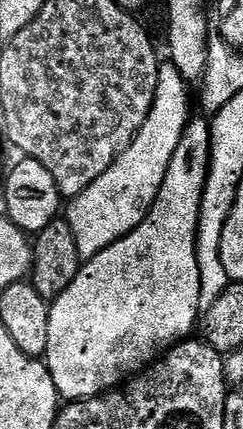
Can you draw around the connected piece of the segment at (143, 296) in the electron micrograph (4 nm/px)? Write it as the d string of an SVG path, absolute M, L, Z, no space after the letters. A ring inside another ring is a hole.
M190 119L189 124L183 130L183 138L179 138L179 146L175 149L174 156L171 157L171 166L167 166L167 178L163 178L163 186L159 186L159 194L143 222L131 230L119 242L107 246L99 254L95 254L90 260L84 261L71 286L59 294L57 300L49 305L49 317L51 318L51 327L47 333L47 350L44 354L45 365L49 367L51 378L57 387L58 397L62 401L72 402L74 400L86 400L92 396L99 396L102 392L110 392L111 389L125 383L126 380L137 375L138 372L149 367L154 360L165 355L169 349L180 344L182 340L194 335L193 327L196 329L199 324L199 317L203 310L199 306L199 258L197 257L197 227L199 226L199 210L203 202L203 190L207 182L209 173L209 159L211 158L211 134L209 133L211 124L208 119L197 120Z

